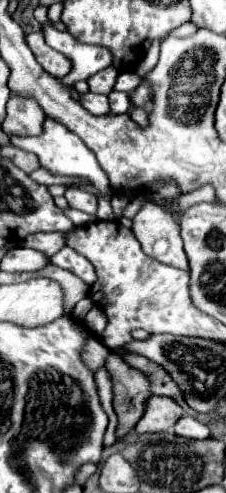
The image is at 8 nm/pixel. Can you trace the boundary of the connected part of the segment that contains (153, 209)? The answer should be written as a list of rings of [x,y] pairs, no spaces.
[[[146,203],[132,219],[132,231],[146,255],[180,269],[188,269],[188,259],[182,249],[180,227],[176,219],[162,207]]]

